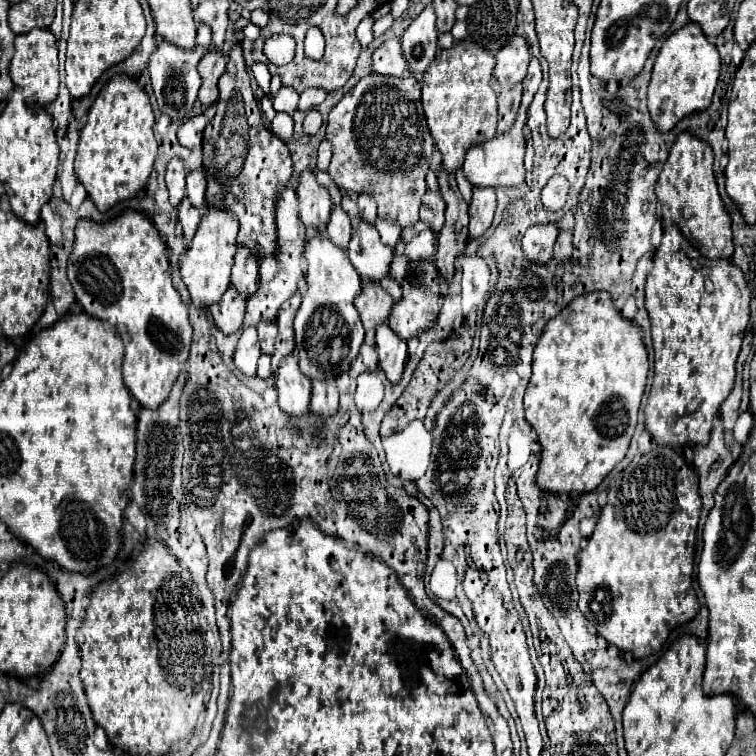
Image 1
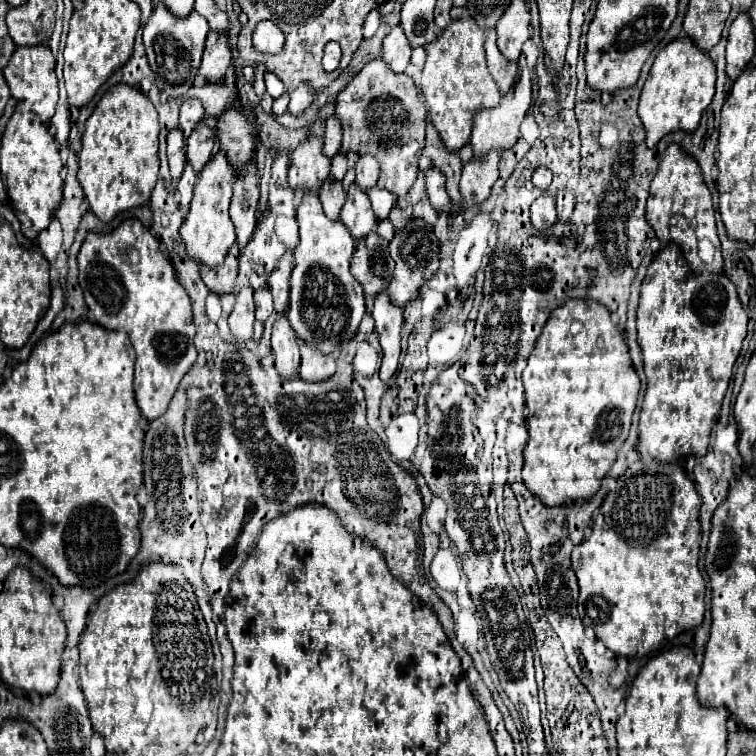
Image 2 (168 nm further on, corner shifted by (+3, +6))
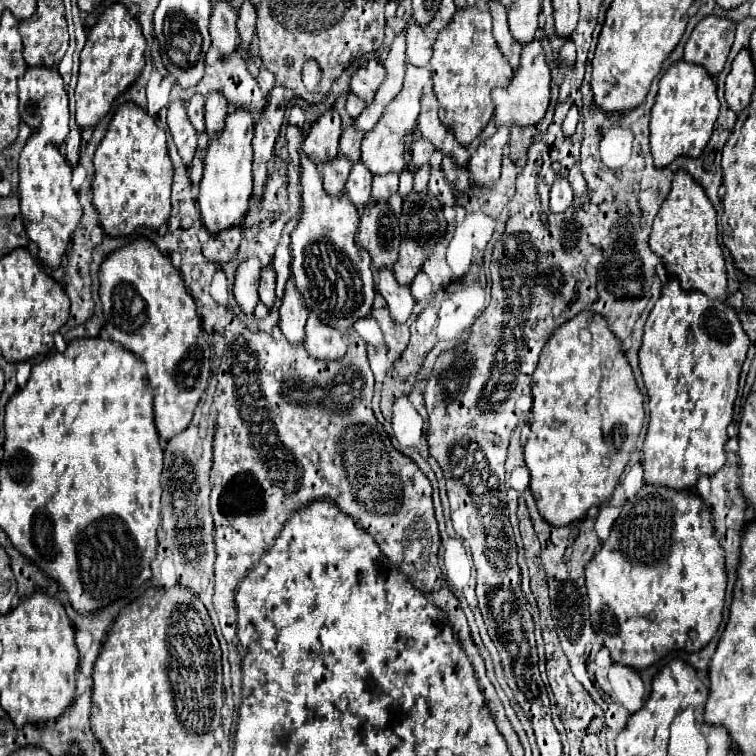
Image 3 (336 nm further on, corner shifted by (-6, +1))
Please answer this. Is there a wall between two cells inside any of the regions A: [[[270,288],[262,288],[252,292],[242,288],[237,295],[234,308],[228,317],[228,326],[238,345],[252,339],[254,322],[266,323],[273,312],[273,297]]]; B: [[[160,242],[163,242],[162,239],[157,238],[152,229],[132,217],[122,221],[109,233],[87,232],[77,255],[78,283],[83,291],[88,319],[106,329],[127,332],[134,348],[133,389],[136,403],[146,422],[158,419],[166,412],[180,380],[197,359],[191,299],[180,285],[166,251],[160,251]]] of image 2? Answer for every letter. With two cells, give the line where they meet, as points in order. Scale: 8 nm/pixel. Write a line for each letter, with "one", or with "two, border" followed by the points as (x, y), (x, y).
A: two, border (253, 292), (252, 300), (255, 319)
B: one

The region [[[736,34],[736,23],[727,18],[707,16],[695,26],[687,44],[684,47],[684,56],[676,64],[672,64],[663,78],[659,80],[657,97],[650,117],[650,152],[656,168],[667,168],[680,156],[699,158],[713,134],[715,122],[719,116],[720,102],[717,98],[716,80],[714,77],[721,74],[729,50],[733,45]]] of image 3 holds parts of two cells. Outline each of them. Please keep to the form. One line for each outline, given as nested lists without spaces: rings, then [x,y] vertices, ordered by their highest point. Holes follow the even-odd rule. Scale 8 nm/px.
[[[718,16],[702,18],[685,44],[683,60],[702,66],[709,76],[716,77],[725,67],[735,34],[735,21]]]
[[[681,59],[659,80],[650,117],[650,152],[656,168],[667,168],[680,156],[699,158],[713,134],[719,116],[716,80],[702,66]]]

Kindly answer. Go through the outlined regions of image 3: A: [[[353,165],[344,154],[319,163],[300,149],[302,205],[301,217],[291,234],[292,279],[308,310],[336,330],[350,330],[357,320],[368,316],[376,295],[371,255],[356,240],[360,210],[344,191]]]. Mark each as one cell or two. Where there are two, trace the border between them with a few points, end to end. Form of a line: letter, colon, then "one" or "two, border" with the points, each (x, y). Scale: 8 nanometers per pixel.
A: two, border (319, 163), (323, 188), (331, 195), (339, 195), (344, 192)

